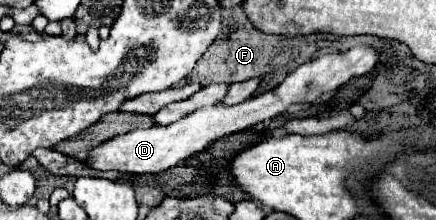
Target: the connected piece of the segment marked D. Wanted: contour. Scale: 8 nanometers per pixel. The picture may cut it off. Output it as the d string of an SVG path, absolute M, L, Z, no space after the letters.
M355 46L349 52L343 54L325 54L317 60L311 60L297 70L293 70L277 88L249 98L241 104L235 106L225 106L225 104L215 104L215 106L205 106L199 108L197 112L187 114L179 122L173 122L169 126L153 126L147 130L131 130L129 134L121 134L117 138L111 138L109 142L97 146L97 150L89 152L89 166L95 170L115 170L121 174L157 174L165 172L167 168L177 166L179 162L187 160L189 156L201 152L205 146L211 142L245 130L257 122L271 120L279 114L283 114L291 104L311 104L315 102L321 94L337 90L345 82L349 82L353 76L363 76L373 70L377 64L377 52L371 50L369 46Z

